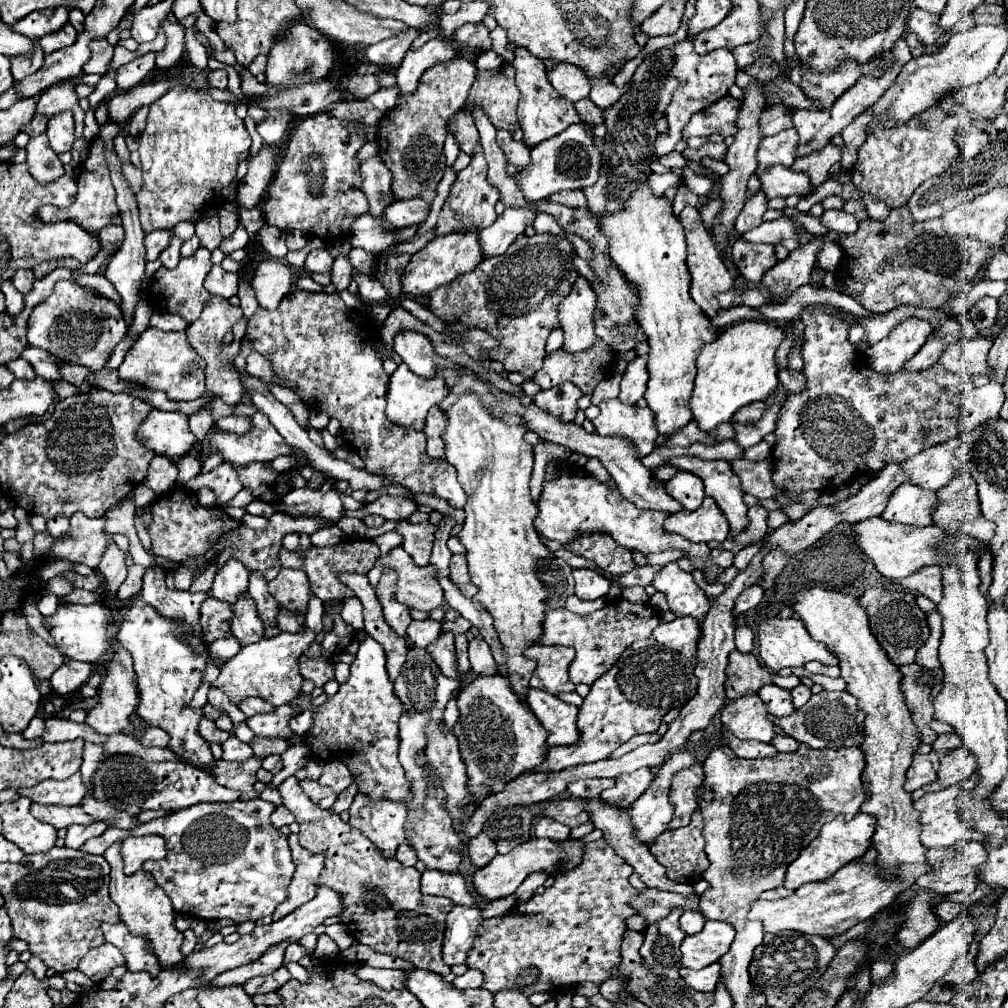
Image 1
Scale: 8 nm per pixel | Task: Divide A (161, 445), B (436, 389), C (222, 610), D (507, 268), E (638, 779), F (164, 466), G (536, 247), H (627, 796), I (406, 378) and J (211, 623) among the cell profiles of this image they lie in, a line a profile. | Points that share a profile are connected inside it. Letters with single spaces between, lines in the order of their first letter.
A
B I
C J
D G
E H
F

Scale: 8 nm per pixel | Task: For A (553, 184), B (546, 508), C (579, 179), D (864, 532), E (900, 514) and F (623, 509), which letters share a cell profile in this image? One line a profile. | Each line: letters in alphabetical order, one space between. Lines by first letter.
A C
B F
D
E

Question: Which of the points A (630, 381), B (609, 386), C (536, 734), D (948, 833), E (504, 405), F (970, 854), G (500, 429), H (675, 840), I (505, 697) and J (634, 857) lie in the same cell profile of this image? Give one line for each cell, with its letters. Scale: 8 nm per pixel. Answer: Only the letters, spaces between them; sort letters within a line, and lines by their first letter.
A
B
C I
D
E
F
G
H
J

